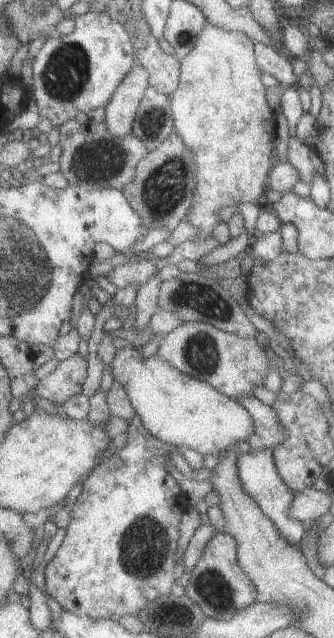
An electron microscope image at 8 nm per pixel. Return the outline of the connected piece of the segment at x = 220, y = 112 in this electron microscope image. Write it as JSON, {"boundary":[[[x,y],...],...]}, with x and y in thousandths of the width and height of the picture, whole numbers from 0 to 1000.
{"boundary":[[[626,38],[614,49],[599,55],[590,74],[560,88],[545,92],[545,129],[539,138],[515,150],[518,174],[527,179],[527,207],[548,216],[554,227],[566,234],[578,234],[590,240],[587,257],[593,265],[593,284],[587,293],[587,312],[575,321],[575,331],[557,340],[560,348],[590,359],[590,368],[572,373],[569,378],[590,378],[599,381],[620,378],[638,371],[650,353],[665,350],[656,332],[680,321],[710,321],[740,317],[740,312],[763,312],[781,309],[781,303],[793,299],[793,284],[799,284],[799,271],[811,268],[811,243],[817,243],[817,212],[823,212],[823,187],[817,187],[817,174],[799,165],[793,155],[793,133],[781,127],[781,113],[775,103],[763,102],[766,83],[757,83],[757,63],[740,58],[731,52],[710,49],[686,49],[665,42]]]}

